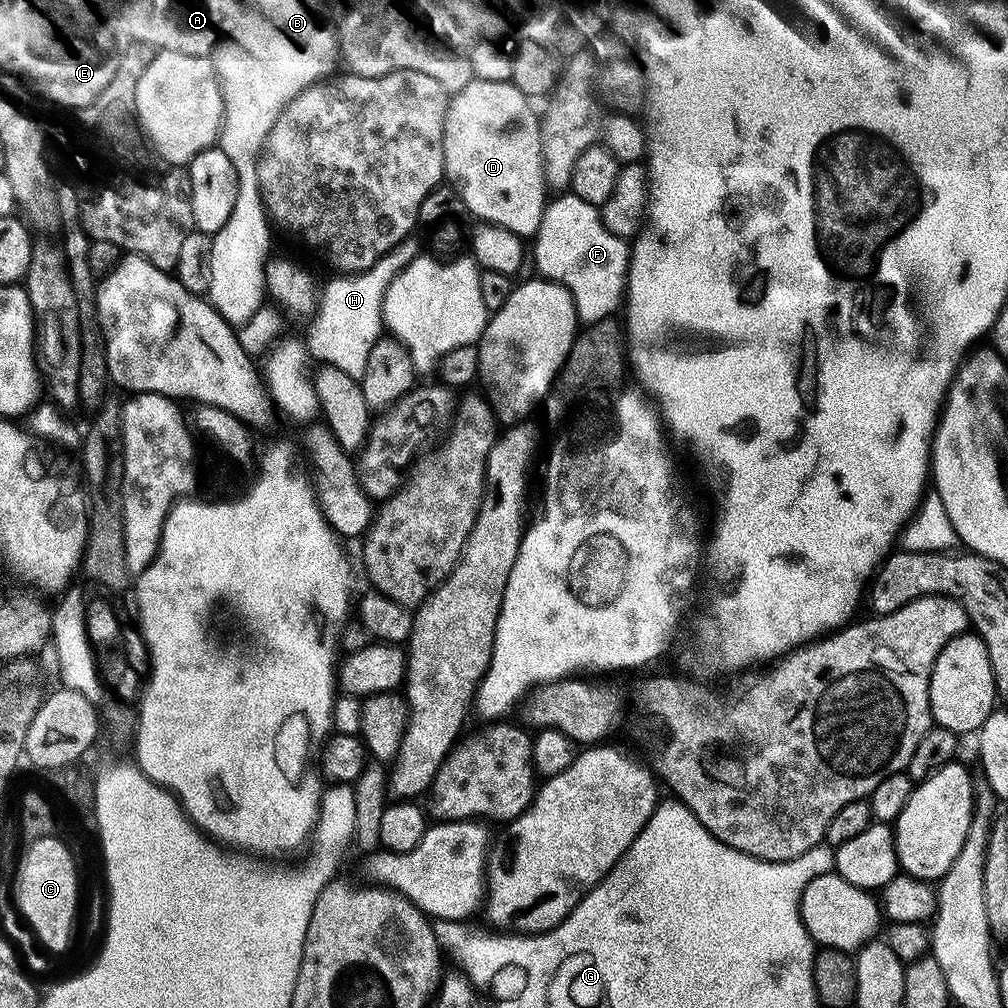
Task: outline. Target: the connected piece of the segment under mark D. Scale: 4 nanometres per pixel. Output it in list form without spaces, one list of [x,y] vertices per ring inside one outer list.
[[[477,78],[471,80],[469,85],[462,91],[455,93],[449,99],[448,113],[446,114],[446,130],[444,131],[444,174],[450,181],[451,187],[462,198],[465,209],[469,213],[472,212],[477,217],[477,221],[485,224],[497,224],[506,230],[510,230],[514,234],[518,234],[521,238],[532,238],[539,228],[539,220],[543,216],[543,210],[546,203],[546,185],[544,180],[544,162],[542,156],[542,138],[540,137],[540,119],[537,109],[532,109],[533,101],[529,96],[524,94],[522,90],[515,87],[512,82],[504,81],[486,81]]]

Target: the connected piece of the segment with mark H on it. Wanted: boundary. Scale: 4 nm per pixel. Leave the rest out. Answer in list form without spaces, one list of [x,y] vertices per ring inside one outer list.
[[[410,235],[366,271],[331,277],[332,280],[328,281],[325,287],[321,287],[317,305],[304,334],[305,348],[308,349],[309,355],[359,381],[366,368],[370,350],[382,332],[381,304],[385,290],[397,273],[419,256],[421,250],[419,239]]]

